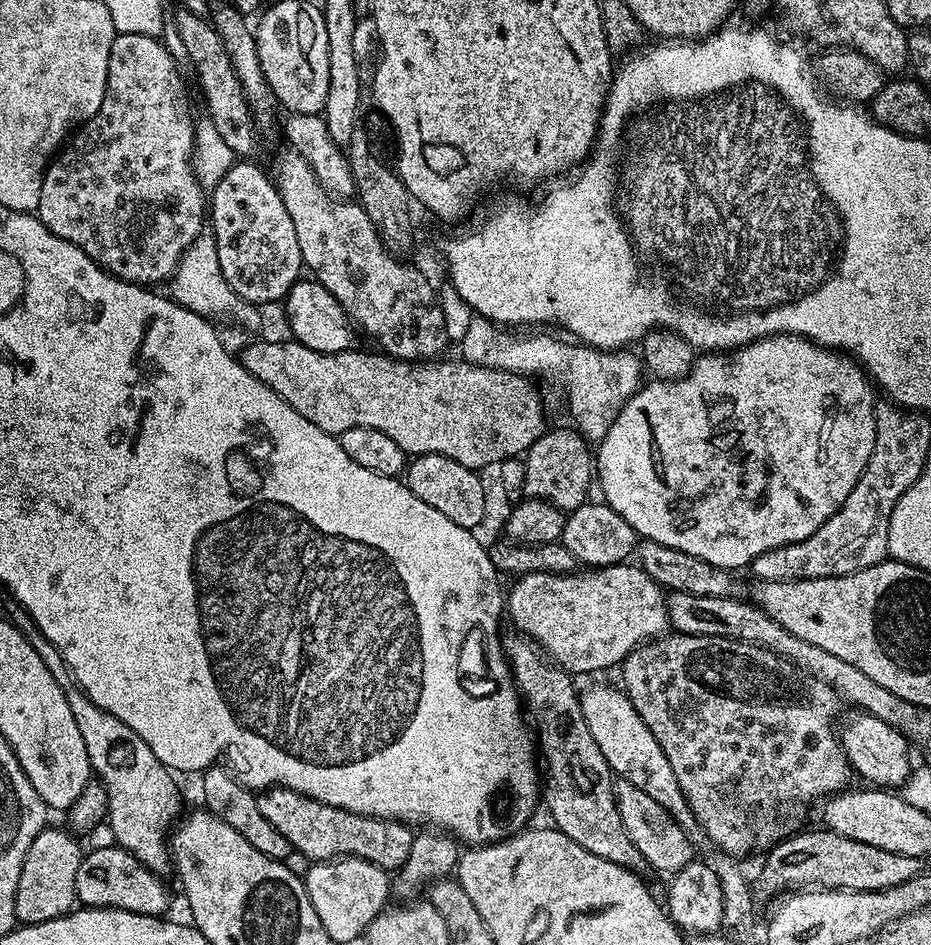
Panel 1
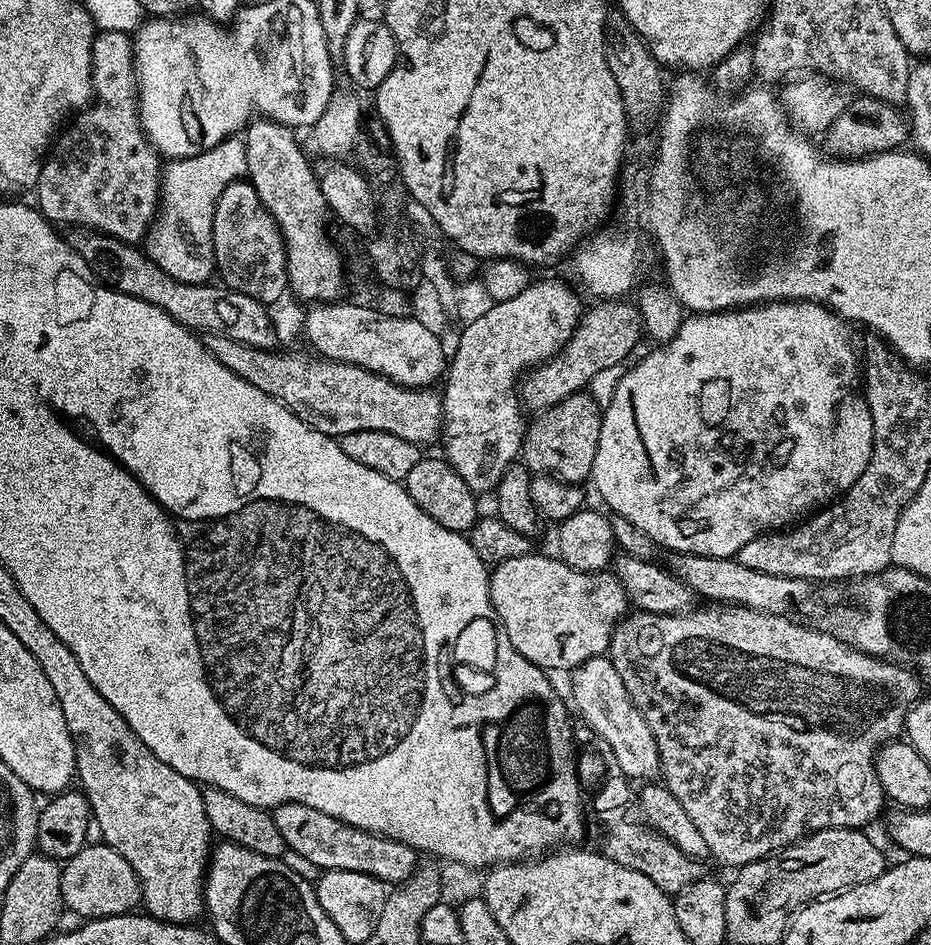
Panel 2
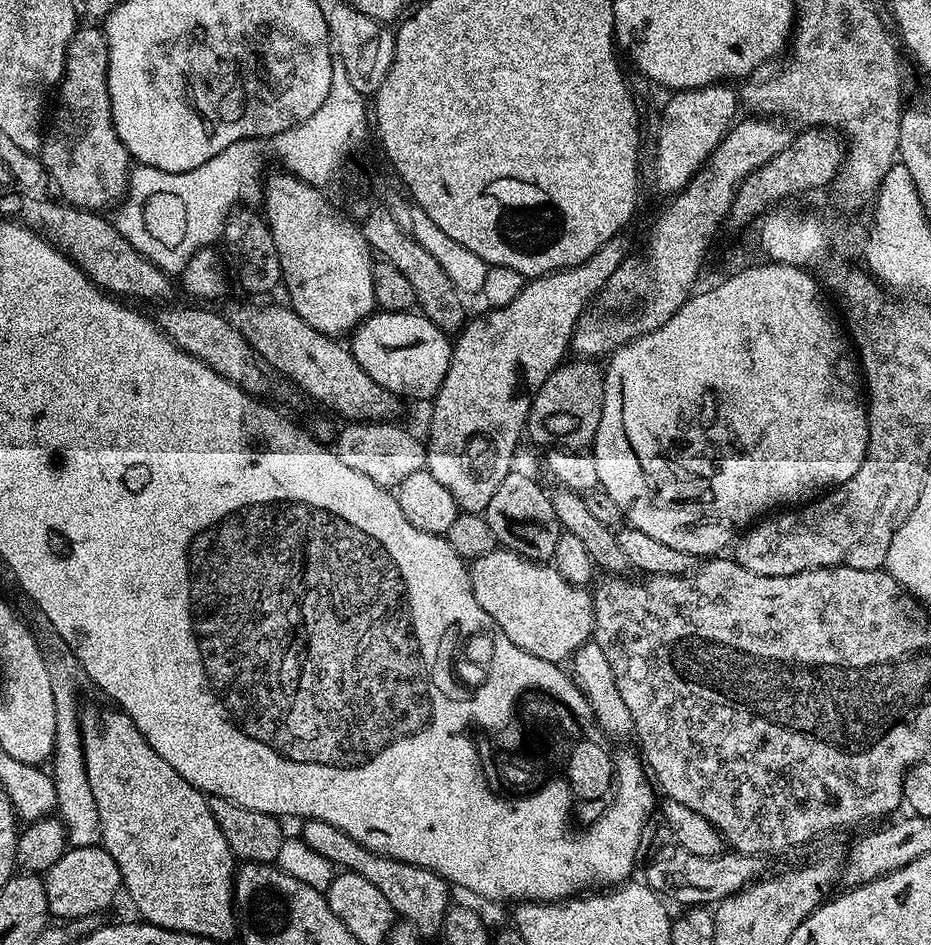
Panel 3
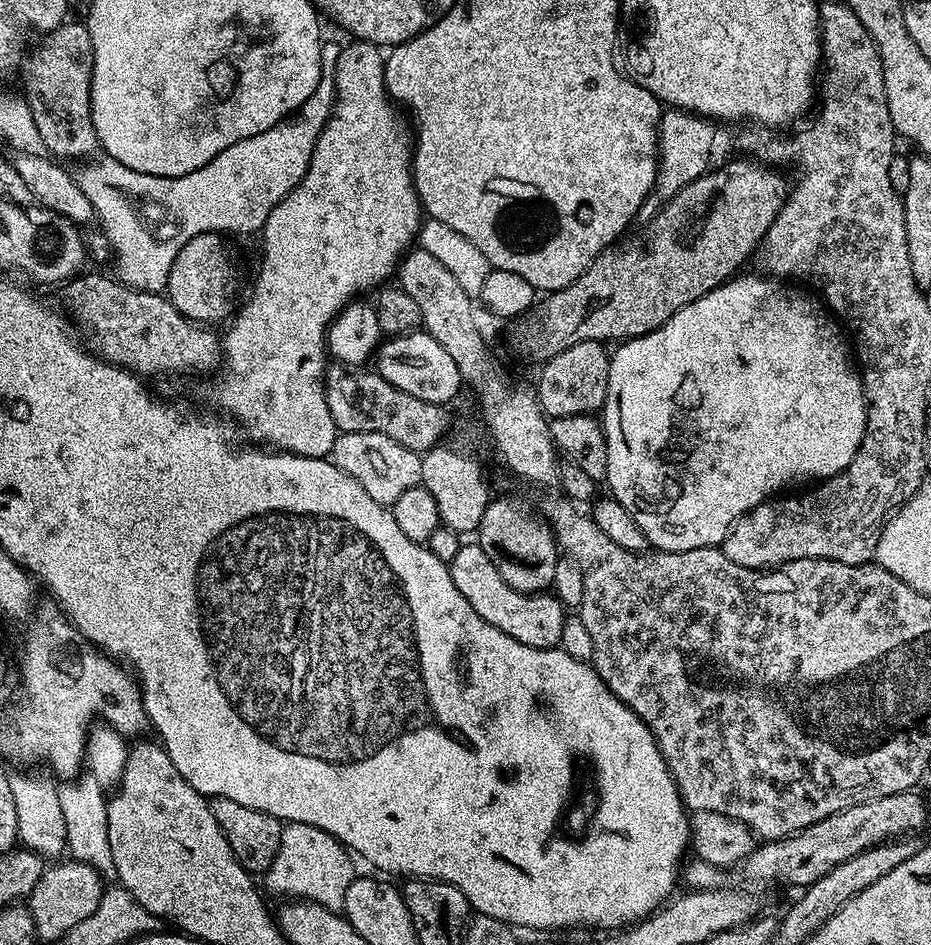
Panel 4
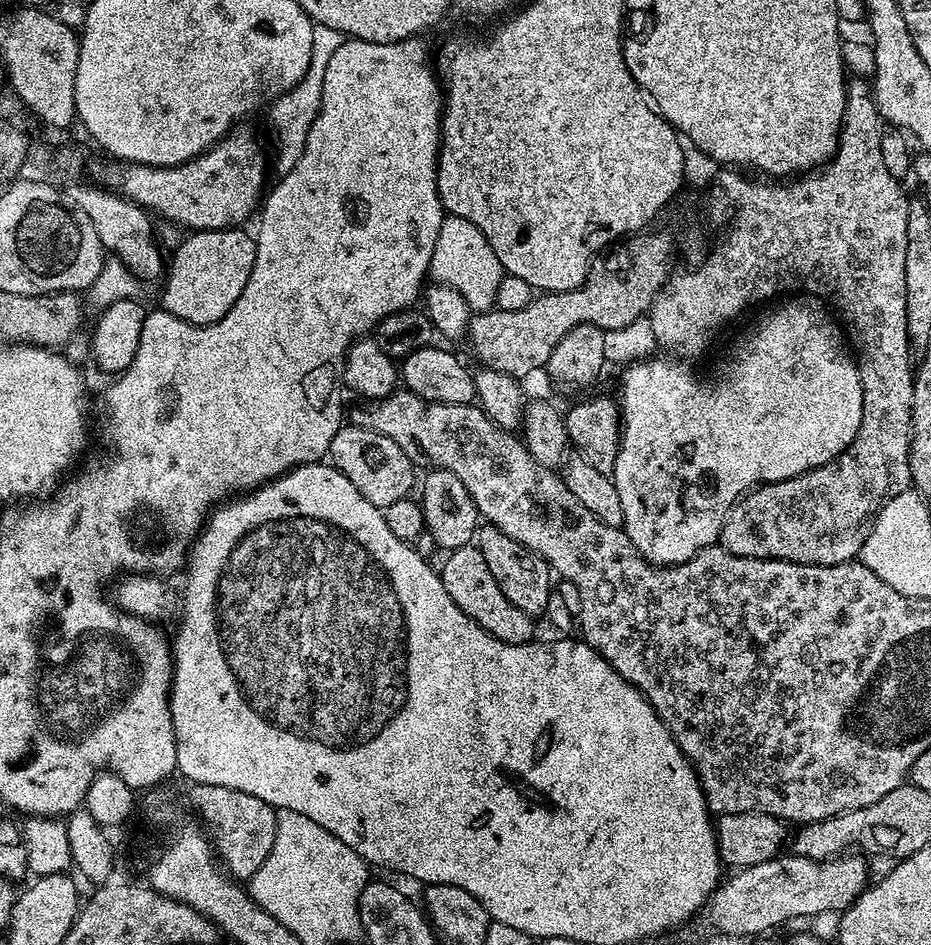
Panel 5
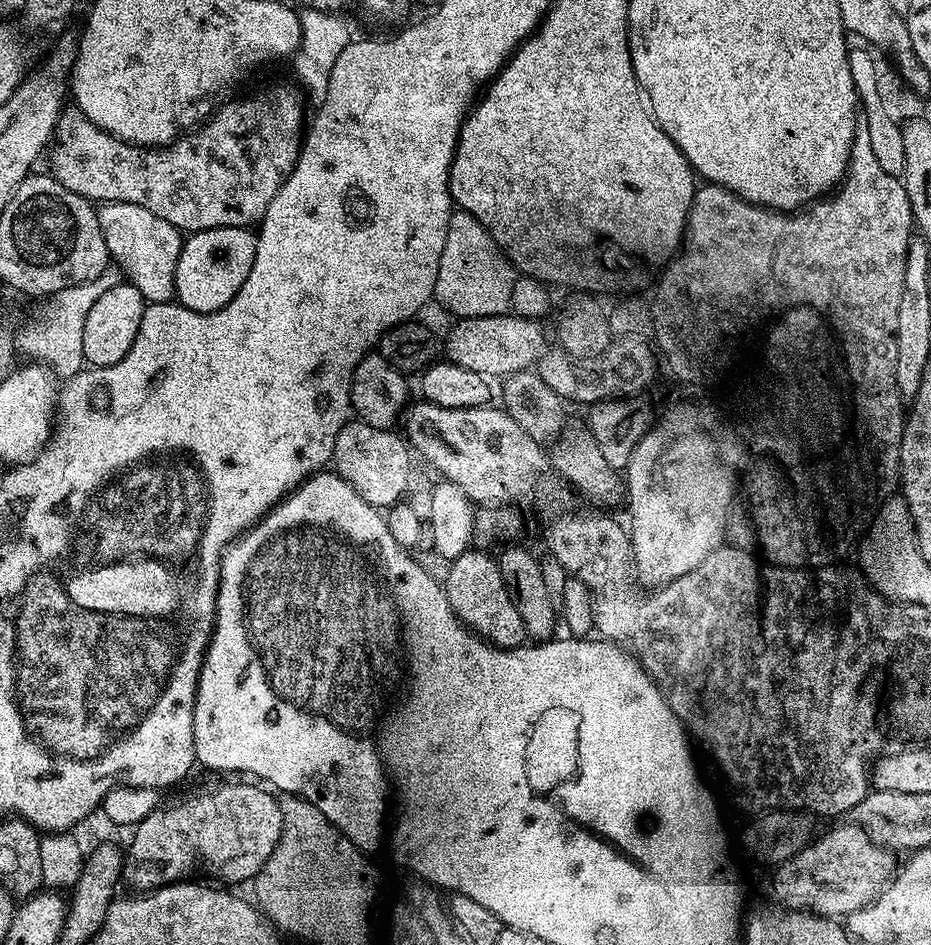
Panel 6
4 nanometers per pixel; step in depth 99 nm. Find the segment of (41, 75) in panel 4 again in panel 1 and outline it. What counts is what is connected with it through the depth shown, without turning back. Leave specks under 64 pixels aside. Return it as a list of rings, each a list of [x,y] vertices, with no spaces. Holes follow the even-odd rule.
[[[118,34],[110,46],[110,62],[106,78],[106,94],[102,98],[102,106],[98,106],[98,114],[90,118],[83,126],[75,129],[74,135],[63,145],[62,151],[49,163],[44,171],[42,182],[42,198],[38,215],[58,238],[71,244],[77,244],[91,260],[100,265],[106,272],[119,280],[127,280],[129,284],[141,286],[160,286],[169,279],[180,264],[180,256],[200,237],[206,224],[206,192],[200,186],[200,179],[192,169],[192,153],[196,146],[196,124],[192,120],[192,108],[188,105],[188,96],[184,93],[184,80],[176,69],[176,60],[168,53],[168,48],[154,36],[146,34]]]

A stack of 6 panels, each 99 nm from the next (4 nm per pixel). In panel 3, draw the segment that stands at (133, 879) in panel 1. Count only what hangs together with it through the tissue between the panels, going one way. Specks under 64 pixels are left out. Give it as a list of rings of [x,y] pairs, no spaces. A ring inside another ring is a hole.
[[[103,846],[95,848],[69,847],[50,866],[42,876],[46,886],[48,910],[57,921],[71,922],[81,920],[87,916],[96,916],[104,912],[116,900],[116,895],[121,895],[122,885],[118,862],[110,858],[110,854]]]

